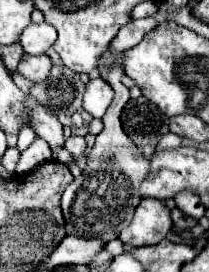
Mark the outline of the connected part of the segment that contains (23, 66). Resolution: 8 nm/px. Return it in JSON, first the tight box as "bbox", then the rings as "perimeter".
{"bbox":[17,54,53,82],"perimeter":[[[25,54],[25,56],[21,58],[21,62],[19,62],[17,72],[19,72],[23,78],[31,80],[31,82],[43,82],[43,80],[47,78],[51,66],[53,66],[53,62],[51,62],[51,58],[45,56],[45,54],[39,54],[39,56],[29,56],[29,54]]]}

